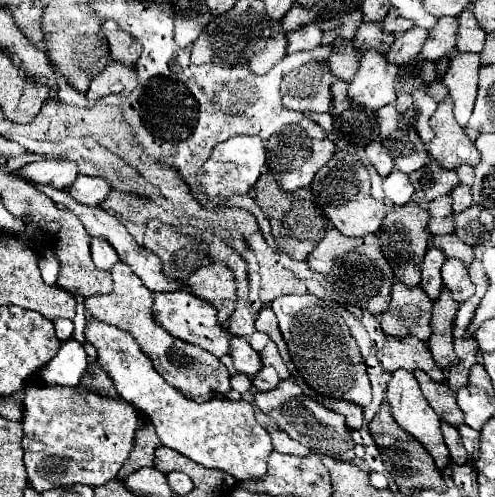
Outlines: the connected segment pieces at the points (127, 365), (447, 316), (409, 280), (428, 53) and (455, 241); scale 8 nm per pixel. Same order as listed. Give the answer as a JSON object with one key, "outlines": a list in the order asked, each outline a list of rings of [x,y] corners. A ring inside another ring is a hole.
{"outlines":[[[[90,321],[84,329],[84,335],[96,347],[98,363],[102,363],[102,369],[114,381],[118,395],[134,409],[150,417],[162,445],[204,467],[222,469],[234,475],[238,481],[266,475],[266,461],[272,453],[272,443],[268,431],[254,419],[254,409],[248,401],[188,401],[154,371],[150,359],[140,351],[138,343],[126,331],[100,321]]],[[[442,291],[440,297],[434,301],[434,309],[432,309],[432,335],[428,339],[428,349],[434,357],[434,361],[438,363],[438,367],[442,367],[442,371],[448,371],[454,363],[456,363],[456,355],[452,349],[452,321],[456,315],[458,303],[452,299],[450,291]]],[[[414,201],[402,205],[402,207],[394,207],[382,221],[382,227],[378,231],[378,239],[382,245],[382,253],[386,255],[394,277],[400,283],[406,283],[406,287],[416,287],[420,283],[420,263],[424,259],[428,241],[430,241],[430,233],[428,233],[428,211],[422,209],[420,205],[416,205]]],[[[440,17],[438,23],[428,31],[428,39],[422,47],[422,57],[430,61],[438,61],[454,51],[456,45],[456,17]]],[[[454,233],[432,237],[432,243],[434,243],[436,247],[442,247],[442,253],[446,255],[446,259],[458,259],[458,261],[462,261],[464,265],[470,265],[472,259],[474,259],[472,247],[468,247],[466,243],[462,243]]]]}

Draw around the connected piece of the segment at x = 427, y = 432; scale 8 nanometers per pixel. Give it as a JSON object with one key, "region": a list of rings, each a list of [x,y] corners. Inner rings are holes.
{"region":[[[398,369],[398,371],[392,373],[392,379],[390,379],[388,389],[386,389],[384,403],[388,403],[392,407],[392,417],[396,419],[396,423],[400,427],[404,427],[404,431],[408,435],[412,435],[434,457],[434,463],[436,463],[438,469],[444,469],[450,463],[450,455],[448,455],[448,447],[446,447],[444,439],[442,439],[440,419],[434,413],[434,409],[428,405],[428,401],[424,399],[424,395],[420,391],[420,385],[418,385],[416,377],[410,371]]]}

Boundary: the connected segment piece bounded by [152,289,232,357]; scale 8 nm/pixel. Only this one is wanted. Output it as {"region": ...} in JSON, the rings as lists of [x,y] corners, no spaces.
{"region":[[[182,289],[182,291],[154,291],[154,319],[156,323],[168,331],[170,335],[182,339],[182,341],[188,341],[188,343],[194,343],[202,349],[206,349],[208,353],[216,355],[216,357],[222,357],[228,353],[228,343],[232,339],[232,333],[228,333],[218,321],[216,321],[216,311],[214,307],[210,307],[210,303],[198,299],[196,295],[192,295],[188,289]]]}

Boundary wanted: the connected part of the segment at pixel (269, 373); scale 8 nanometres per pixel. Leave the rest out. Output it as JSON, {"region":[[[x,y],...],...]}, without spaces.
{"region":[[[262,367],[262,371],[252,381],[254,381],[254,387],[258,391],[268,391],[268,389],[274,389],[278,385],[280,377],[278,377],[274,367]]]}

